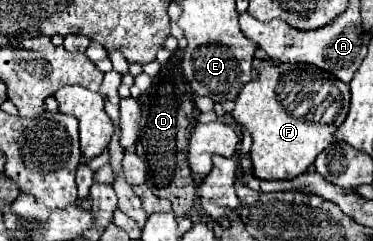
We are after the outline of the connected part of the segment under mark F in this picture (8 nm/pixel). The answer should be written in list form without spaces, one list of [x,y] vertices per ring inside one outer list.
[[[256,59],[258,79],[246,83],[238,97],[234,99],[232,119],[252,135],[252,151],[250,159],[254,165],[254,175],[258,179],[294,179],[302,175],[316,159],[320,151],[334,143],[334,131],[342,125],[350,105],[348,83],[334,79],[334,75],[326,75],[326,71],[314,65],[302,63],[282,63],[272,65],[266,59]]]

